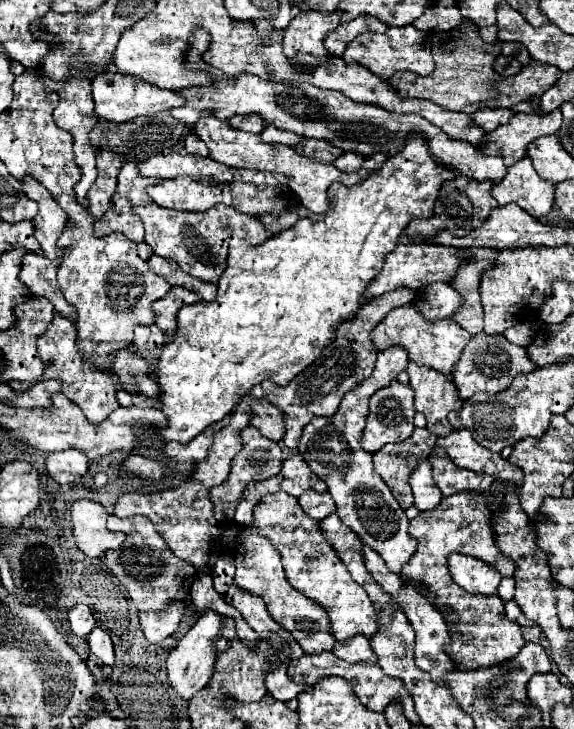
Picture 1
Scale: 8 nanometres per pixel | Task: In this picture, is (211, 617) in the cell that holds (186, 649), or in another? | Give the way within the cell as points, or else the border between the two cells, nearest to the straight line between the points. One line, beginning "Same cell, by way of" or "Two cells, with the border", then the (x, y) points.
Same cell, by way of (197, 631)

